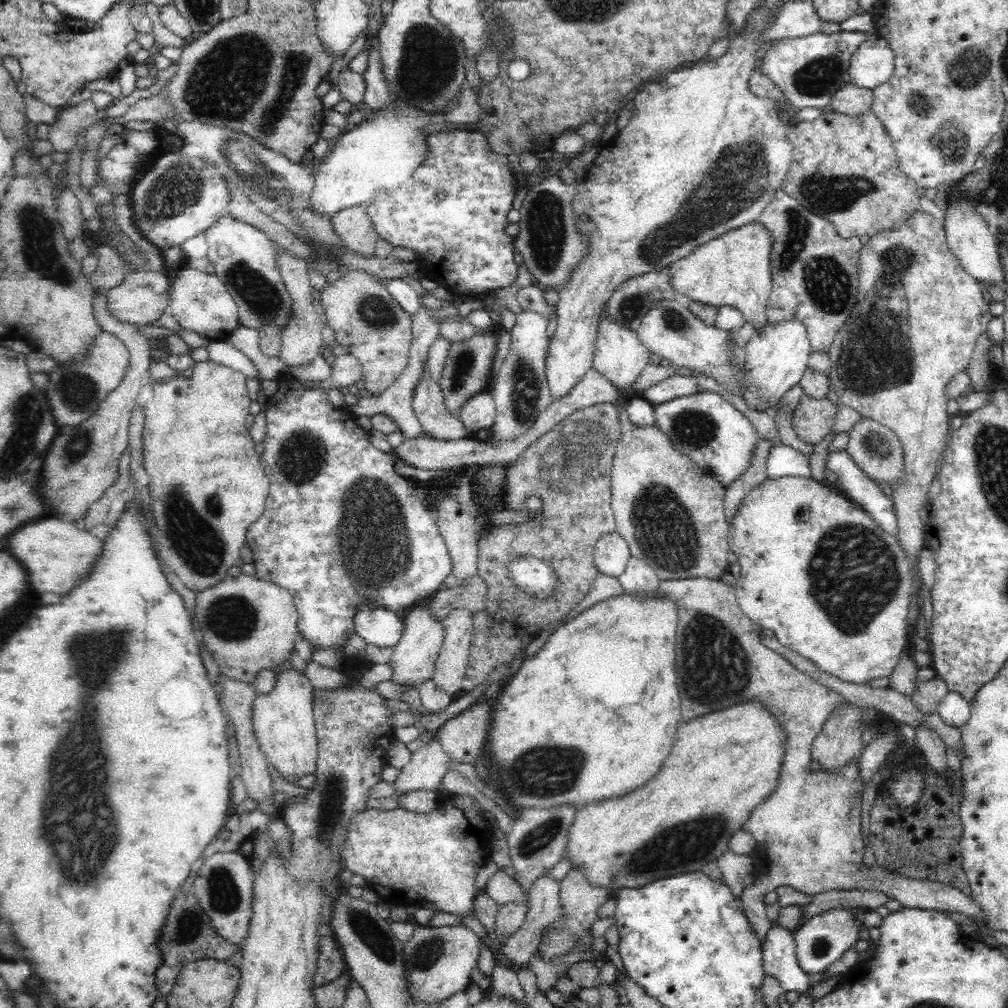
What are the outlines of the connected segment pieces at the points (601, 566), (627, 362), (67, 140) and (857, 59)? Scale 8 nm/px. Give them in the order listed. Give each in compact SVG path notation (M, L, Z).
M617 530L600 535L595 546L595 566L600 573L619 578L630 558L626 539Z
M604 304L604 309L602 310L602 313L600 314L600 320L598 324L598 330L597 330L597 340L595 342L595 351L593 354L593 367L602 375L604 376L605 379L607 379L610 383L613 384L614 387L617 387L618 390L620 390L622 393L624 390L628 389L629 387L632 386L636 382L636 378L638 378L639 374L644 370L644 367L650 362L649 359L649 350L639 341L637 331L630 330L628 327L622 328L618 324L618 322L614 322L613 320L609 320L609 316L607 316L607 312L605 309L605 304Z
M92 99L83 100L57 114L57 119L49 125L47 138L56 152L69 152L76 143L76 136L82 133L85 136L86 130L99 121L96 115L96 109Z
M875 34L867 35L868 39L861 42L857 46L855 53L851 56L848 74L856 87L874 89L888 82L889 77L892 76L893 68L895 67L895 58L888 41Z

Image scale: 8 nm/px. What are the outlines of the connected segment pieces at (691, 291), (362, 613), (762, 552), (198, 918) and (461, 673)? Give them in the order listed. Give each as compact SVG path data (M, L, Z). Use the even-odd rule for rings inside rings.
M757 221L750 222L695 248L688 256L669 265L665 272L669 275L673 291L684 301L740 309L748 324L755 328L755 334L761 334L768 323L766 304L772 288L771 244L772 237L768 232Z
M362 606L355 614L355 633L366 641L366 644L378 648L390 648L403 635L403 621L395 611L386 608Z
M783 476L777 479L767 478L761 481L752 492L741 502L733 516L727 541L731 552L737 556L737 562L742 567L740 577L736 579L735 595L742 612L761 628L773 630L775 637L782 646L798 653L800 656L812 661L818 668L850 684L868 683L881 676L889 677L900 654L904 649L910 649L909 631L906 617L908 616L909 602L911 601L912 576L909 573L909 560L902 550L896 536L884 532L869 514L852 503L845 495L829 490L826 485L812 477Z
M180 888L171 902L166 923L164 924L163 938L159 943L159 950L163 952L163 962L156 970L156 985L159 987L159 996L165 996L173 989L178 976L185 964L195 960L214 959L225 961L232 954L239 951L236 945L220 936L206 910L202 909L195 892L192 889Z
M460 608L452 610L441 622L444 640L441 641L431 679L436 688L447 692L450 697L463 690L473 637L473 616L471 612Z

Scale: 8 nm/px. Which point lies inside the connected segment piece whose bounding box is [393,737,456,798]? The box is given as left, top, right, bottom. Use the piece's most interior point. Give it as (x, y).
(428, 765)

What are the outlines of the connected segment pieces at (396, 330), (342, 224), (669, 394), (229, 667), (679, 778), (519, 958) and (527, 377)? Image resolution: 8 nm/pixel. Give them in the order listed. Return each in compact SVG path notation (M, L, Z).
M350 270L341 278L326 283L321 294L321 304L327 318L327 324L334 329L336 344L346 346L347 352L354 355L362 364L364 386L369 394L386 390L403 373L408 364L408 351L413 337L412 315L408 314L384 285L374 275L366 271Z
M356 205L332 216L334 233L350 252L360 256L375 256L374 247L379 235L374 229L365 205Z
M704 375L698 376L668 376L664 380L653 384L643 390L642 397L653 405L662 404L664 401L674 400L676 397L688 396L691 393L700 393L700 388L708 388L718 392L716 381Z
M241 573L235 577L226 576L218 584L205 588L196 595L195 618L198 620L201 638L218 665L219 672L226 678L254 685L260 671L274 671L288 665L290 652L294 650L294 640L299 636L299 612L292 595L285 588Z
M758 699L748 700L748 702L722 711L696 717L689 720L688 724L681 722L675 740L660 770L646 784L620 798L600 800L600 802L582 806L576 811L570 830L568 830L564 857L569 858L572 868L578 869L592 886L608 888L612 893L623 888L640 888L652 881L680 873L698 871L708 862L716 862L716 859L729 848L728 843L735 830L742 829L752 809L756 808L756 805L760 804L776 788L781 761L785 753L785 734L781 725L765 711L764 705Z
M549 872L542 874L540 878L537 878L532 884L528 895L529 908L526 913L524 924L520 926L520 930L516 931L516 934L506 940L506 944L501 946L501 952L504 953L506 960L508 961L509 970L513 968L524 968L530 961L530 958L537 952L539 943L542 942L542 932L546 926L552 924L558 918L562 916L561 902L560 902L560 887L559 881L549 877Z
M520 311L516 315L516 322L511 330L509 352L496 378L491 379L494 388L489 393L496 405L496 416L492 426L494 436L488 440L491 446L512 442L518 436L524 436L551 403L551 389L548 388L545 369L550 340L546 334L546 326L548 317L534 311Z

